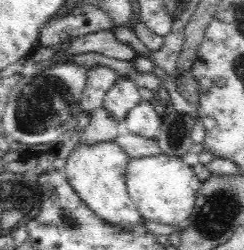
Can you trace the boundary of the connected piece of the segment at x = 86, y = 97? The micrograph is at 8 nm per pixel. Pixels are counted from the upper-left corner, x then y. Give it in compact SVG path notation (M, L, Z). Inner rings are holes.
M95 65L86 72L86 83L80 100L80 109L90 113L103 106L105 94L116 81L116 72L109 65Z

